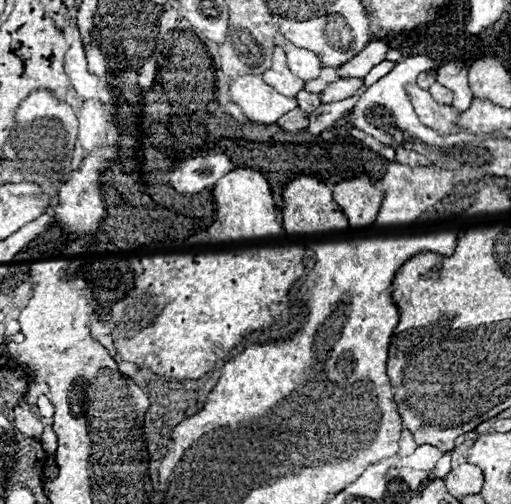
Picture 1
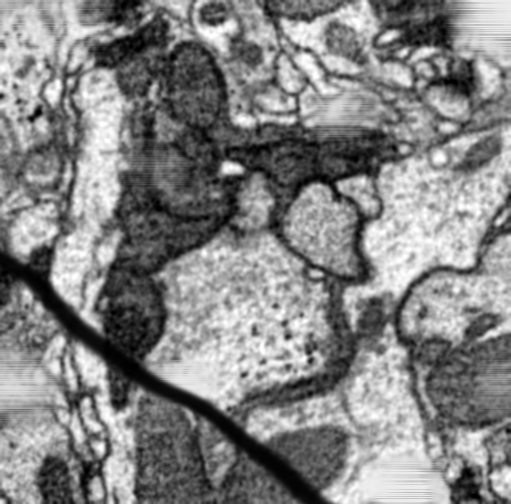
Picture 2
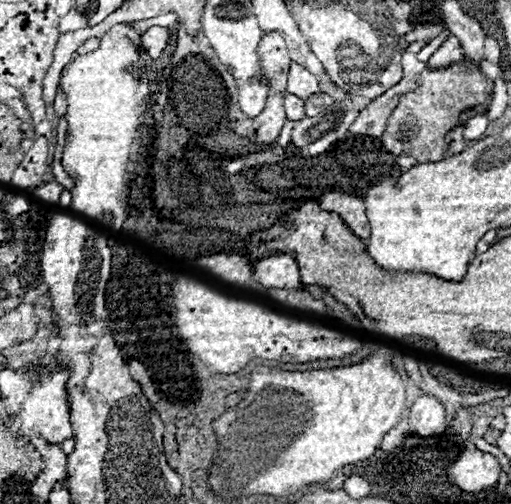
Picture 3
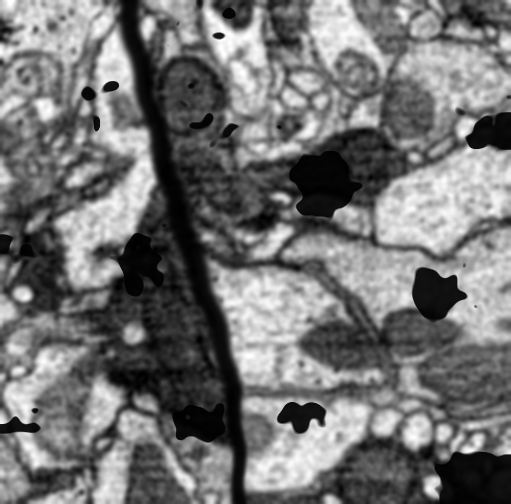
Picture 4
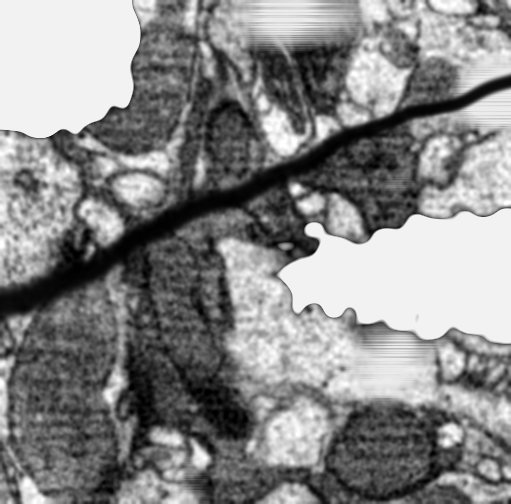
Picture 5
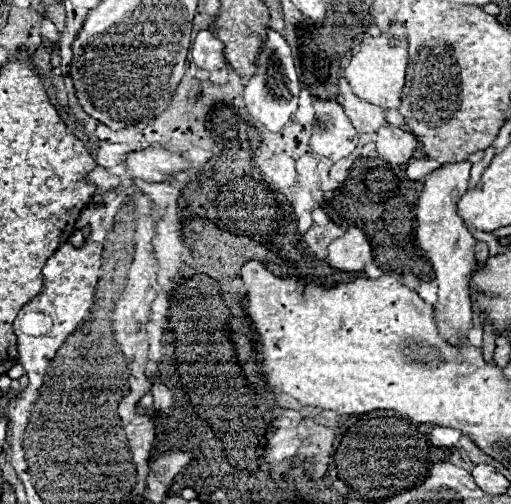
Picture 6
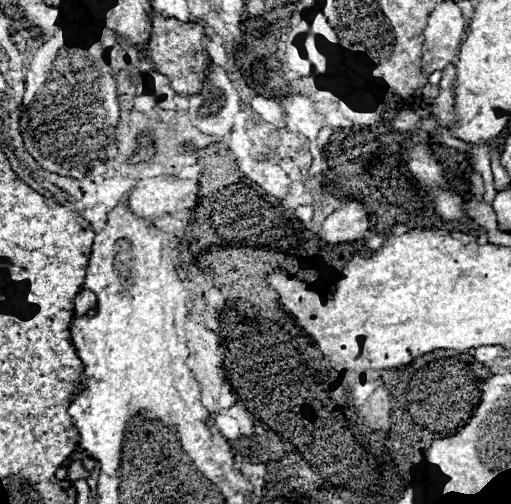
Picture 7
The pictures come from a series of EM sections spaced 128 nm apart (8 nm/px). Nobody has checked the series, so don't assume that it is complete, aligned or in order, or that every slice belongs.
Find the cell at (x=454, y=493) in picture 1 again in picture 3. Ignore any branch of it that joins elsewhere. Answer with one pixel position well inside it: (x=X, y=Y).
(x=474, y=472)

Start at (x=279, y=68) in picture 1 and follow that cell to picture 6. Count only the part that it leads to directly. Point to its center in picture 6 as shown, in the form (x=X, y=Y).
(x=368, y=119)

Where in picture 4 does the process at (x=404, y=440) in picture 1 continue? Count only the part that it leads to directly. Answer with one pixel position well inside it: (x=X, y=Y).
(x=415, y=434)

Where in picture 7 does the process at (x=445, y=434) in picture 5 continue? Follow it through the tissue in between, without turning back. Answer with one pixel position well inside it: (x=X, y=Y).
(x=485, y=354)

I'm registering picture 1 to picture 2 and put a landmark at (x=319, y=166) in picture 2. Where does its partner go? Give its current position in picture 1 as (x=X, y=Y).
(x=318, y=177)

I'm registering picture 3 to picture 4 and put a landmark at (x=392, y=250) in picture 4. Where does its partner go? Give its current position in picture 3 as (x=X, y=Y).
(x=400, y=264)

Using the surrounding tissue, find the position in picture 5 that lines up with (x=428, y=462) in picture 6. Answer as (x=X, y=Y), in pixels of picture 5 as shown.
(x=425, y=454)

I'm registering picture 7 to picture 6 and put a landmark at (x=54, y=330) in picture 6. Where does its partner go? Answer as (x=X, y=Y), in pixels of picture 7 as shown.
(x=95, y=397)

